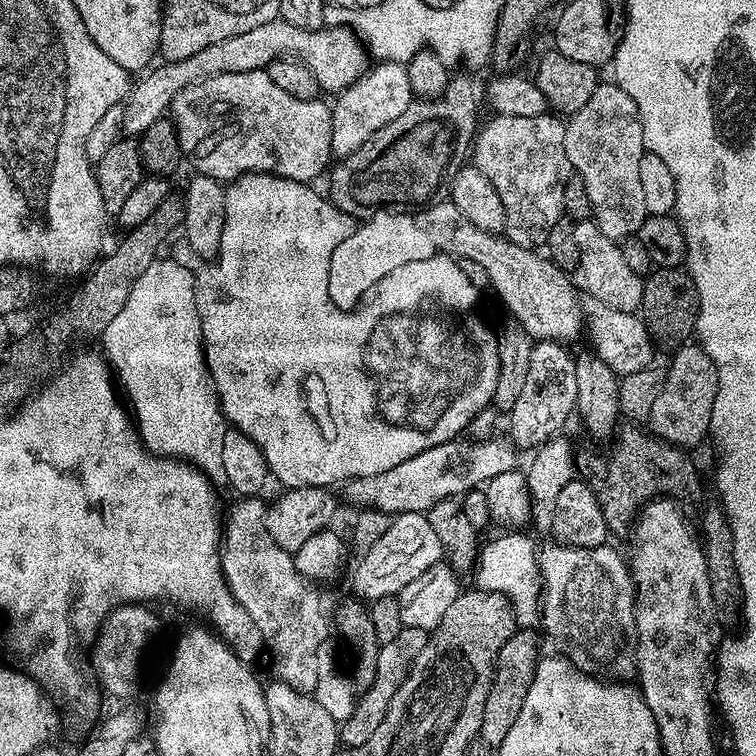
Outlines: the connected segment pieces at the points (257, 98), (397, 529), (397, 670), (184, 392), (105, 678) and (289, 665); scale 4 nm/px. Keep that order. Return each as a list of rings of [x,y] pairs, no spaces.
[[[259,68],[258,70],[246,70],[242,74],[218,74],[217,76],[206,78],[197,84],[186,86],[173,99],[170,119],[176,125],[181,153],[187,159],[188,156],[192,159],[192,164],[196,167],[195,171],[201,176],[209,176],[221,182],[231,182],[248,172],[271,172],[282,178],[312,182],[315,176],[322,175],[321,177],[323,177],[325,175],[326,169],[329,167],[328,159],[332,160],[334,156],[331,148],[332,109],[328,104],[324,105],[322,101],[323,99],[320,98],[303,100],[302,98],[294,98],[294,94],[286,94],[286,90],[281,90],[278,86],[274,86],[274,81],[270,79],[268,71]]]
[[[401,512],[392,519],[391,526],[380,541],[363,553],[352,576],[355,595],[371,602],[380,597],[396,596],[404,586],[424,574],[432,565],[441,563],[443,548],[425,513]]]
[[[404,627],[391,642],[380,645],[374,670],[374,682],[368,687],[368,691],[359,693],[352,713],[339,725],[338,740],[343,747],[362,746],[362,742],[367,742],[374,735],[374,730],[378,730],[382,718],[386,718],[386,710],[390,710],[390,702],[394,702],[394,694],[398,694],[402,682],[406,682],[412,664],[418,658],[418,654],[422,654],[422,646],[426,646],[428,634],[426,630]]]
[[[157,258],[150,266],[146,266],[146,270],[138,278],[138,282],[134,282],[134,286],[130,290],[130,298],[126,298],[126,306],[122,306],[121,312],[110,321],[110,326],[106,326],[106,330],[102,333],[103,340],[102,355],[107,360],[109,368],[112,369],[119,387],[122,389],[123,395],[134,413],[136,431],[139,432],[144,447],[158,456],[183,458],[185,461],[191,462],[213,482],[224,478],[226,471],[225,467],[222,466],[222,446],[226,421],[224,412],[220,409],[220,399],[216,396],[216,388],[212,384],[212,375],[208,372],[208,367],[204,361],[204,343],[202,342],[198,310],[194,302],[194,277],[192,277],[192,272],[184,266],[180,266],[171,258]]]
[[[125,604],[109,612],[94,641],[94,675],[99,687],[112,696],[132,696],[140,684],[140,667],[152,639],[160,632],[160,624],[151,607]]]
[[[259,495],[245,496],[237,499],[237,504],[229,510],[228,516],[222,520],[222,543],[220,545],[220,568],[224,572],[224,580],[232,597],[246,616],[252,619],[252,624],[264,639],[267,655],[272,655],[272,668],[275,679],[281,680],[299,692],[315,693],[316,683],[322,671],[322,665],[316,661],[316,655],[324,644],[324,639],[330,632],[330,616],[324,613],[324,604],[315,592],[313,585],[305,580],[302,573],[296,569],[293,553],[282,550],[274,538],[270,538],[264,519],[268,516],[268,508]]]

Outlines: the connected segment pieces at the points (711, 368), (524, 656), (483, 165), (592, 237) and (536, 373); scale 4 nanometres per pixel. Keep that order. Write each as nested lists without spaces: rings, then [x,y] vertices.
[[[698,344],[681,345],[675,352],[670,366],[665,369],[662,391],[654,402],[648,424],[653,435],[660,439],[669,440],[677,447],[691,448],[711,431],[709,422],[717,400],[718,372],[713,360]]]
[[[518,628],[510,638],[503,643],[495,660],[495,676],[492,679],[490,693],[487,694],[485,709],[482,712],[482,726],[479,739],[489,747],[497,748],[505,740],[506,734],[514,726],[519,711],[522,710],[522,702],[534,674],[537,670],[537,662],[541,659],[539,631],[533,628]]]
[[[552,114],[534,118],[493,115],[492,121],[479,129],[470,152],[476,159],[474,166],[490,178],[490,186],[494,186],[498,198],[502,198],[507,238],[518,246],[535,250],[547,245],[554,222],[564,216],[562,194],[566,182],[574,176],[566,154],[565,121],[555,118],[560,119]]]
[[[591,218],[575,221],[574,242],[578,242],[580,259],[578,272],[579,275],[584,275],[583,291],[588,291],[587,295],[592,300],[604,303],[607,308],[635,313],[642,302],[644,280],[632,269],[631,262],[624,257],[624,252],[620,249],[623,247],[617,241],[606,238],[606,234],[600,232],[600,227]]]
[[[542,340],[532,345],[530,366],[527,367],[526,383],[507,417],[512,427],[510,439],[517,449],[536,450],[557,434],[563,433],[564,423],[573,419],[578,398],[578,378],[573,353],[567,352],[563,343]]]

